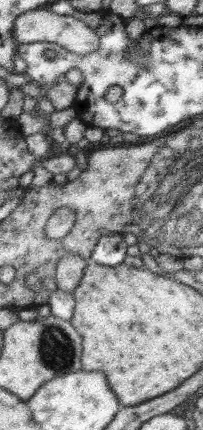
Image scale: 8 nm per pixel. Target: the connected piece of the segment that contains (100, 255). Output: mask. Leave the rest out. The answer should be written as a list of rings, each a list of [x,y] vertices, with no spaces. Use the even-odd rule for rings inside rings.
[[[110,233],[107,236],[100,235],[94,244],[90,260],[95,261],[97,265],[109,267],[121,265],[121,263],[134,266],[139,263],[139,259],[135,256],[127,255],[127,247],[122,235],[117,233]]]

